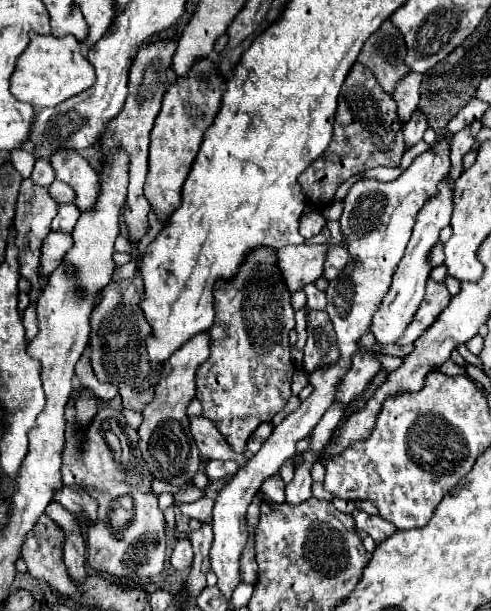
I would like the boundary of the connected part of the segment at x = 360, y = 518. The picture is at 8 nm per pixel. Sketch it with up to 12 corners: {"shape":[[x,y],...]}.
{"shape":[[361,510],[351,516],[359,530],[365,530],[375,544],[385,542],[397,532],[381,516]]}

